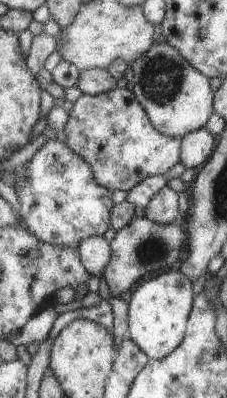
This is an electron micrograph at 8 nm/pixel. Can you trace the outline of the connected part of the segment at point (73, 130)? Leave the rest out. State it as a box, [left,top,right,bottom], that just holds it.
[63,87,182,192]

